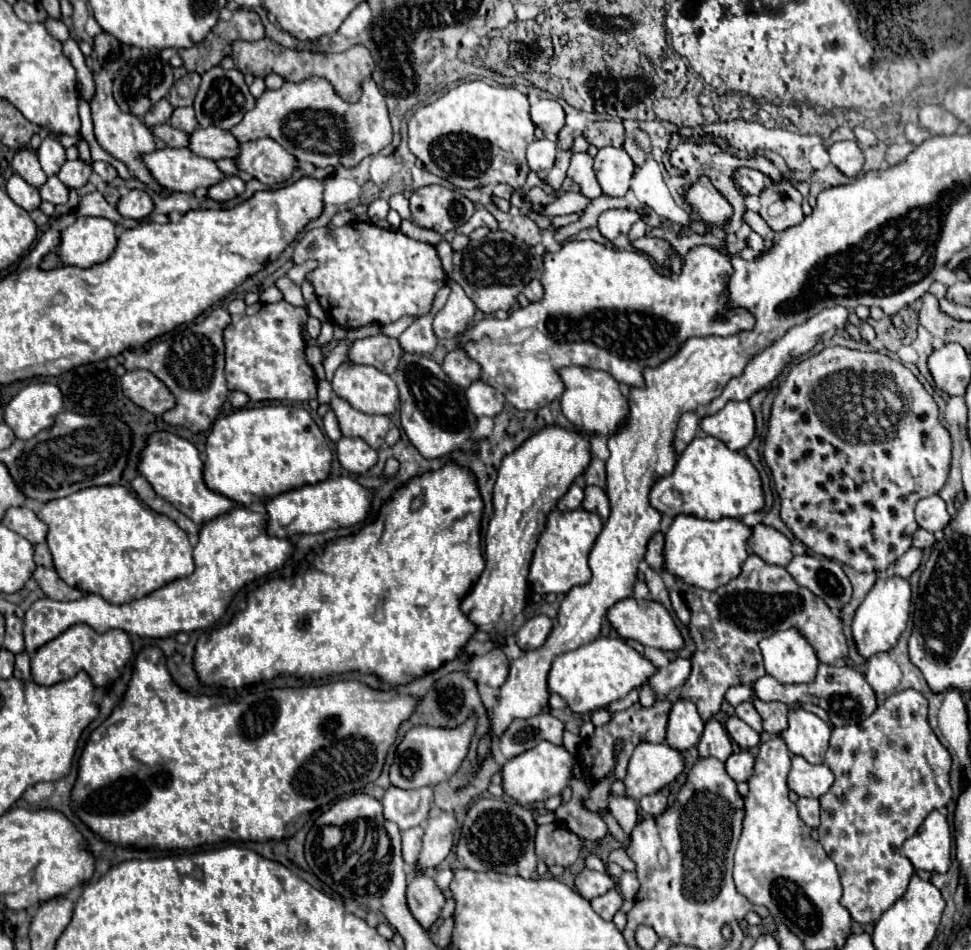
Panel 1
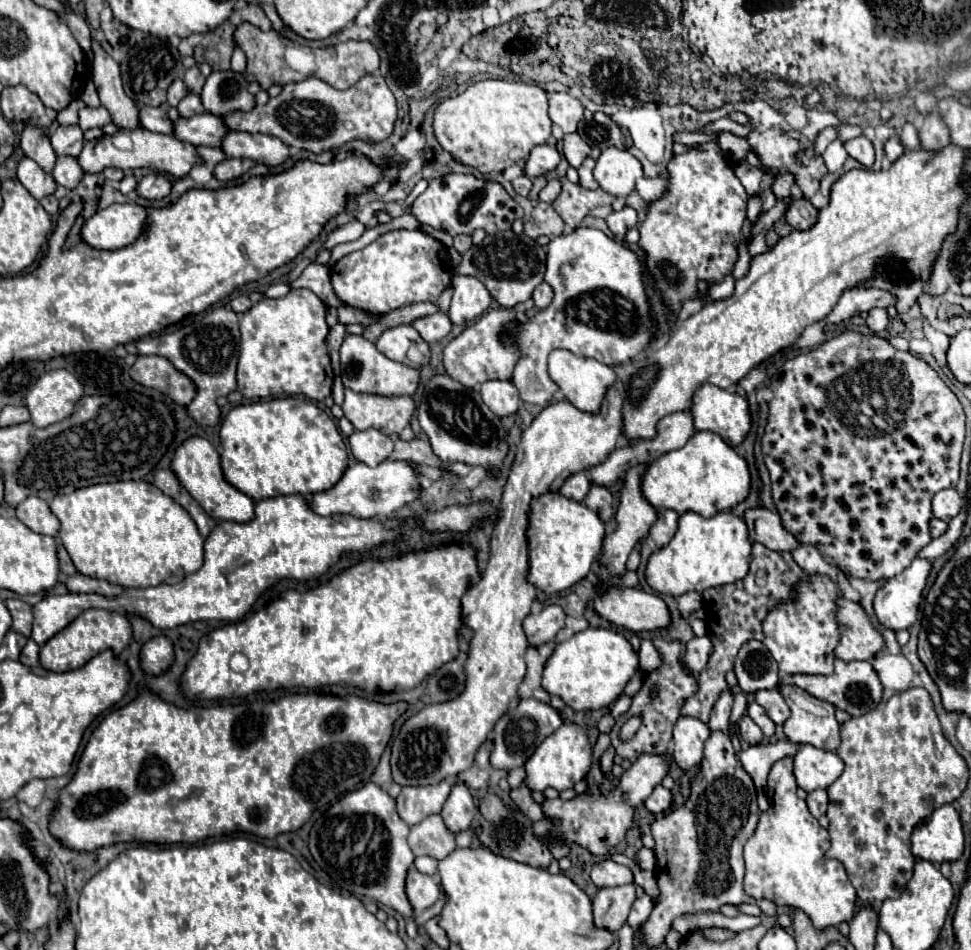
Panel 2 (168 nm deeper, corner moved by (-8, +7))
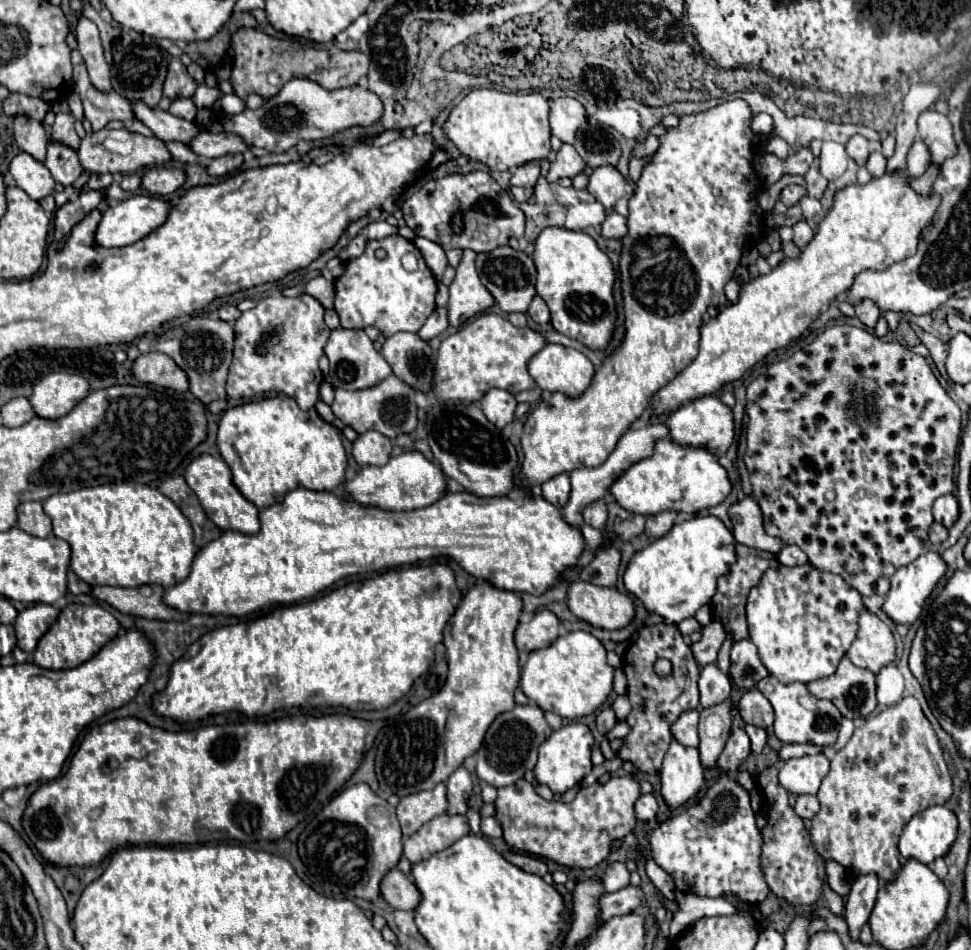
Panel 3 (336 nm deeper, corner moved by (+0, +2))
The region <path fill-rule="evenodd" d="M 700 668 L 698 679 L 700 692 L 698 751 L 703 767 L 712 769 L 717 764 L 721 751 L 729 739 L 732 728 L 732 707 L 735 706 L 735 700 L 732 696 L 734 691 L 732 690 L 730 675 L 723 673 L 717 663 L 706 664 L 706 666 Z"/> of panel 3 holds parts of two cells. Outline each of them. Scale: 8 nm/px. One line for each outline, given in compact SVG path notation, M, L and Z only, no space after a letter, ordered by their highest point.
M717 663L700 667L698 689L700 692L700 707L719 705L733 694L730 675L719 669Z
M733 696L719 705L699 707L699 755L704 768L712 769L729 739L732 728Z

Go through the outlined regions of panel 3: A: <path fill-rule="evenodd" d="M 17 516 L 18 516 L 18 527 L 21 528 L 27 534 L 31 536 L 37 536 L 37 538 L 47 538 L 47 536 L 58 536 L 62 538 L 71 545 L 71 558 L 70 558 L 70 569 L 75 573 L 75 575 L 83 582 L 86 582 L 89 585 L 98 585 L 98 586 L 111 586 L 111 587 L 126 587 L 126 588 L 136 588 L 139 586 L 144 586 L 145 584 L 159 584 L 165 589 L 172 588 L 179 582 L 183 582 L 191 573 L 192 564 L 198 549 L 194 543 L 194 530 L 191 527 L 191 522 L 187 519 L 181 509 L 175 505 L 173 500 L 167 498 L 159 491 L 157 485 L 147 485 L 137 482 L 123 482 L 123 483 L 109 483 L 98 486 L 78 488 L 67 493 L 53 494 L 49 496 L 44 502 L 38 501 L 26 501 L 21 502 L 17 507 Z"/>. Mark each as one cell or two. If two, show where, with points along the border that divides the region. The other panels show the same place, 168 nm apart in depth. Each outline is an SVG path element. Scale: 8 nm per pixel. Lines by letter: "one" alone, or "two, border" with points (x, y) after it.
A: two, border (42, 502), (42, 509), (50, 519), (53, 534)

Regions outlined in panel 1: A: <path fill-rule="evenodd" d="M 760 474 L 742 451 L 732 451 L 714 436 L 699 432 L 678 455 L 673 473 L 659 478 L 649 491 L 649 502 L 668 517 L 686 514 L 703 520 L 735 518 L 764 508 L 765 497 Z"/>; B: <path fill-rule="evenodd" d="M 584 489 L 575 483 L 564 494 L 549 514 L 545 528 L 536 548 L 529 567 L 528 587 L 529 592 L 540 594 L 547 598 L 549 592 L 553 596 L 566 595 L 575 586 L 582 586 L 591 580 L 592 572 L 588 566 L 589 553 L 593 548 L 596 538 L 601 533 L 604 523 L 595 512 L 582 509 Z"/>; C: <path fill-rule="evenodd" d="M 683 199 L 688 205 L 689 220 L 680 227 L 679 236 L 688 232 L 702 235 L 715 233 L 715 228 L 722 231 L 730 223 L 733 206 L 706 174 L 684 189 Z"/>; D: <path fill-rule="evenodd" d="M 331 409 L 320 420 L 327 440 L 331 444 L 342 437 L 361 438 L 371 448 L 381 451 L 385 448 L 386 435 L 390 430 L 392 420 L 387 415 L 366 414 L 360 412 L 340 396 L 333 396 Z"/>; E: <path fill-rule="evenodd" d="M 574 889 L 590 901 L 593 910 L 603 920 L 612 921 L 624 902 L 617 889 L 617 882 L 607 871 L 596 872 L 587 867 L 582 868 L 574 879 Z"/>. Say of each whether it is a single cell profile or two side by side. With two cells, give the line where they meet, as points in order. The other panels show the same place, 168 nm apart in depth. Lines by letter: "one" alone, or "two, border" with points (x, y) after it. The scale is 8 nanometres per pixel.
A: one
B: two, border (556, 507), (562, 510), (581, 508)
C: one
D: two, border (332, 409), (338, 423), (342, 436)
E: two, border (616, 888), (602, 894), (589, 900)

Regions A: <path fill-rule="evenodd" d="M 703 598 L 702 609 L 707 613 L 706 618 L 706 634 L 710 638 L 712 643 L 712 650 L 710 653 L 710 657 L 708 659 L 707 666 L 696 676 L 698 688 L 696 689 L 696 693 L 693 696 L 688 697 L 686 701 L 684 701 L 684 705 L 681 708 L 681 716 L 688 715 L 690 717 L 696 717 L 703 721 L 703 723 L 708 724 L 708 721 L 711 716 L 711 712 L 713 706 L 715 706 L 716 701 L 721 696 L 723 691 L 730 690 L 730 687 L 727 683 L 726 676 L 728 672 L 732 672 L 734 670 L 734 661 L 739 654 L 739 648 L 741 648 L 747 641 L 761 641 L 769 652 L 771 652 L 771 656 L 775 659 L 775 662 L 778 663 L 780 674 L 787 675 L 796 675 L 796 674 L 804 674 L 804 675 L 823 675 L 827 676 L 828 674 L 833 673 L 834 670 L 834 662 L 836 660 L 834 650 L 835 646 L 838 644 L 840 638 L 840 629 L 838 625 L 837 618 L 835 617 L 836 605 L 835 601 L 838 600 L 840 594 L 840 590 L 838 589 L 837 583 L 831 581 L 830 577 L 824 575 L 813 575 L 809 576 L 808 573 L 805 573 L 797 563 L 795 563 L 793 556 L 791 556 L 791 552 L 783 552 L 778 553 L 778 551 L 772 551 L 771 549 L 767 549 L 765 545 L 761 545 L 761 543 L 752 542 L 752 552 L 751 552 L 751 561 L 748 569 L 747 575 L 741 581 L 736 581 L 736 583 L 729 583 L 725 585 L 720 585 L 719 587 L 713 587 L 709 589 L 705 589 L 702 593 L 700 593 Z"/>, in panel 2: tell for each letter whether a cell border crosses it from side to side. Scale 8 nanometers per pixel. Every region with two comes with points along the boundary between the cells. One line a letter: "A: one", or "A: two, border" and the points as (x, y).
A: two, border (810, 576), (789, 601), (778, 604), (766, 615), (761, 625), (762, 642)

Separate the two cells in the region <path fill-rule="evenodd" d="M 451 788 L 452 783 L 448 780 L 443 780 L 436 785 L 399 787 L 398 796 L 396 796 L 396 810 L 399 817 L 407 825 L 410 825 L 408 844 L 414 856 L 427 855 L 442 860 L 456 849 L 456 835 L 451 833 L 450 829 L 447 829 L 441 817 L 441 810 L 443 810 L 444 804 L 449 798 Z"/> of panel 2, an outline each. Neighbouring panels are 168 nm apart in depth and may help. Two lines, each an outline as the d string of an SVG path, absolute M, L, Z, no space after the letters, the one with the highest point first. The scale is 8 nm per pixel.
M443 780L436 785L402 786L396 796L396 810L407 825L418 825L430 815L441 814L449 798L452 783Z
M441 814L430 815L418 825L410 826L408 844L414 856L427 855L442 860L456 849L455 836L443 824Z

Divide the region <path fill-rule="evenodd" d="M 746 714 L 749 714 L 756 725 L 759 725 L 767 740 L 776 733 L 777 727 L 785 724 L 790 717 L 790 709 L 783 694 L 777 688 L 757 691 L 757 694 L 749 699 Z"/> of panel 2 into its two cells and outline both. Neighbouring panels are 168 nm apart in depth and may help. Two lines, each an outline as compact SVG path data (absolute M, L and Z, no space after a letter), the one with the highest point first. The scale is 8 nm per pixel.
M778 688L757 691L757 694L754 694L752 699L765 709L767 716L775 723L776 727L783 726L790 717L789 706L787 706L783 694L779 692Z
M752 698L749 699L746 714L749 714L749 717L755 721L756 725L759 725L766 740L776 733L775 731L777 727L775 726L775 723L773 723L769 716L767 716L765 709L763 709L763 707Z

